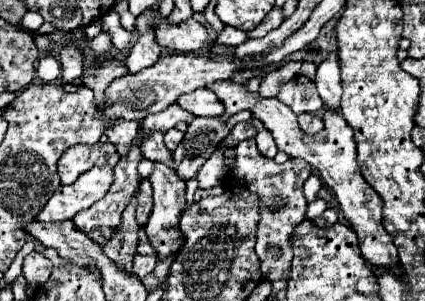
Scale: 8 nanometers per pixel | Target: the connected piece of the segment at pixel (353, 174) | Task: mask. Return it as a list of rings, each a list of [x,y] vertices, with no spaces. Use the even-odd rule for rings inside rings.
[[[227,80],[215,82],[211,86],[211,90],[225,104],[225,112],[227,114],[237,114],[241,110],[251,110],[251,114],[255,118],[259,118],[263,122],[263,126],[267,126],[267,130],[273,134],[279,150],[283,150],[291,158],[303,158],[313,168],[317,168],[317,172],[323,178],[323,182],[335,192],[343,216],[349,220],[351,228],[357,232],[357,236],[359,236],[359,248],[361,248],[363,258],[369,264],[373,264],[373,266],[381,264],[381,266],[389,266],[395,272],[399,270],[399,266],[397,266],[399,258],[397,258],[397,250],[395,250],[393,238],[381,226],[381,220],[383,220],[383,216],[381,216],[383,200],[379,198],[379,194],[361,176],[359,164],[355,160],[357,158],[357,150],[355,150],[353,130],[345,122],[345,118],[341,116],[339,110],[325,110],[325,114],[323,114],[325,128],[319,134],[309,136],[309,134],[301,132],[301,128],[297,126],[297,118],[291,112],[291,108],[285,106],[283,102],[279,102],[277,98],[261,98],[259,94],[245,92],[241,84],[227,82]]]

